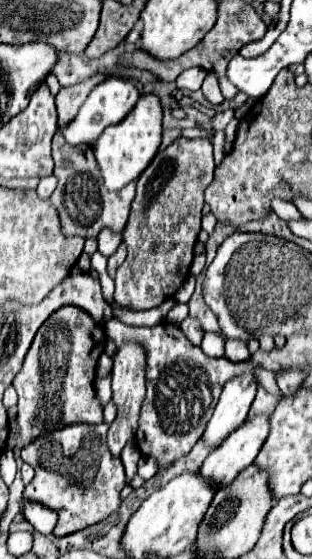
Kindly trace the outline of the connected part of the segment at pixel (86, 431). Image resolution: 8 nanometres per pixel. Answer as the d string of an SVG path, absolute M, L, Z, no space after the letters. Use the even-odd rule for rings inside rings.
M73 424L43 434L33 440L33 444L21 448L21 458L35 468L35 478L29 486L25 486L23 500L29 498L29 502L41 502L57 512L58 521L53 530L56 537L105 520L123 502L121 490L125 488L127 478L121 458L115 458L107 450L107 428L109 424ZM53 466L61 466L61 472L55 472Z

